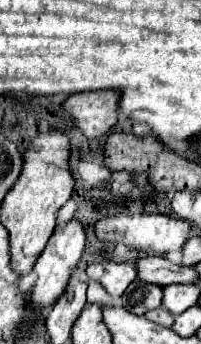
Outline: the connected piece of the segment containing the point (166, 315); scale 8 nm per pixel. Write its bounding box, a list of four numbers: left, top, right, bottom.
[144,307,176,327]

